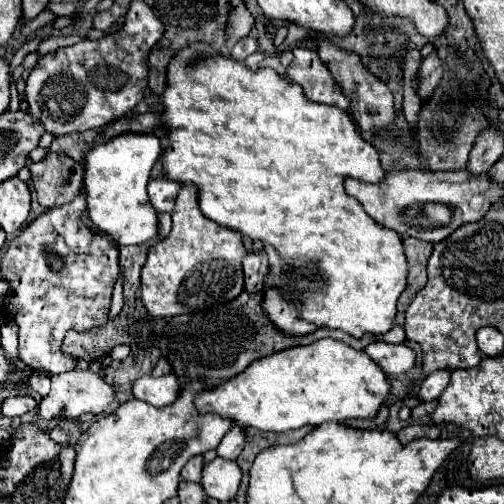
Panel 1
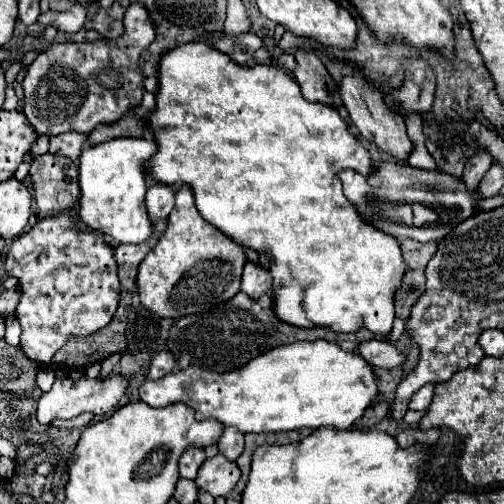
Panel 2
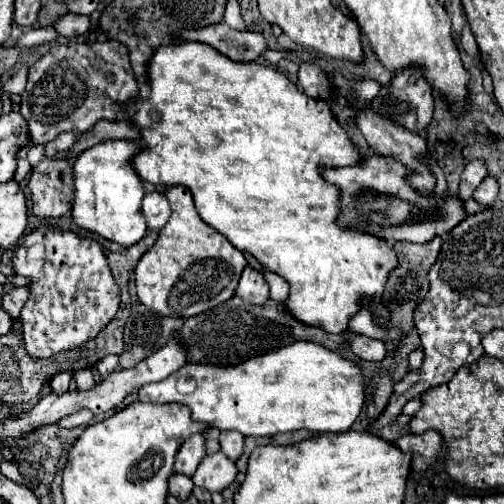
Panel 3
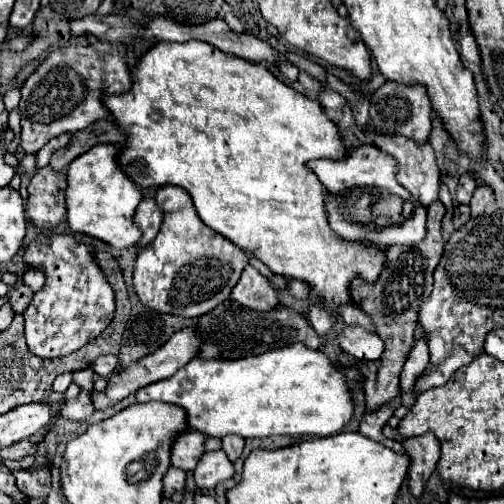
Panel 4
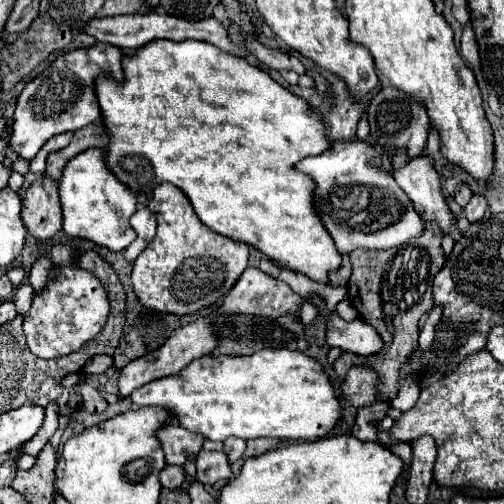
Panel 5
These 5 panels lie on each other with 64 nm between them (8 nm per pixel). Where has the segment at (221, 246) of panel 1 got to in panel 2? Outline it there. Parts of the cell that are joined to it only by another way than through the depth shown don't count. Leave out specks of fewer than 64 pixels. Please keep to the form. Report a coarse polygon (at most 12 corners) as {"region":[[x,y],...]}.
{"region":[[176,190],[142,260],[142,306],[180,318],[236,296],[244,250]]}

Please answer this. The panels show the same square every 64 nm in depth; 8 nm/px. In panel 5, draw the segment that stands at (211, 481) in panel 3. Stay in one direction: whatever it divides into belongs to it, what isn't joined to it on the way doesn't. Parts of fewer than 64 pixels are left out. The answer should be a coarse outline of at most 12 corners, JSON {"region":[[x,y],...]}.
{"region":[[200,452],[196,480],[214,486],[232,476],[224,452]]}

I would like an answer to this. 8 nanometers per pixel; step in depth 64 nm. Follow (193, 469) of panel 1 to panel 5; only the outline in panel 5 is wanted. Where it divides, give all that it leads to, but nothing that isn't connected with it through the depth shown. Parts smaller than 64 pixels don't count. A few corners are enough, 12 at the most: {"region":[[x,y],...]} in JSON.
{"region":[[168,424],[158,432],[166,462],[196,458],[204,436]]}

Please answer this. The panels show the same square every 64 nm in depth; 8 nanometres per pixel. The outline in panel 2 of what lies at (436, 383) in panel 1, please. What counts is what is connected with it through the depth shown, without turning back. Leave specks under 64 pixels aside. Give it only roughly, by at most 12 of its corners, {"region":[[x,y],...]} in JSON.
{"region":[[436,384],[422,386],[410,400],[410,410],[426,410]]}

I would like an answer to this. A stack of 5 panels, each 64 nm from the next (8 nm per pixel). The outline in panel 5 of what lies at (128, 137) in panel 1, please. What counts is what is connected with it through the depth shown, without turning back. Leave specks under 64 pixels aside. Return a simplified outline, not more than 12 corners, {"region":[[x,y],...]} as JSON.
{"region":[[102,148],[66,164],[62,228],[110,250],[136,240],[136,194]]}

